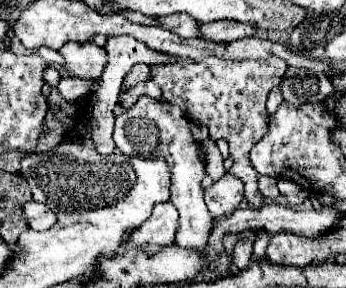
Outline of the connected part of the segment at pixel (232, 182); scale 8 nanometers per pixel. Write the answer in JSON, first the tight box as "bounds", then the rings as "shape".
{"bounds":[205,175,243,219],"shape":[[[225,175],[205,189],[205,203],[213,219],[233,213],[243,199],[243,183],[237,177]]]}

